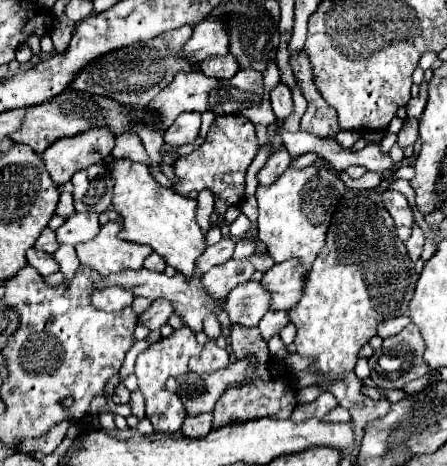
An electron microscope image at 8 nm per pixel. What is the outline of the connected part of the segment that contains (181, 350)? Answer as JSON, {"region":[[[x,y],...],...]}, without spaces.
{"region":[[[189,327],[177,329],[173,331],[171,337],[167,339],[159,339],[153,347],[149,347],[147,351],[143,351],[138,356],[135,364],[135,375],[137,377],[138,388],[145,403],[147,403],[147,419],[153,423],[153,429],[157,433],[173,433],[181,429],[181,423],[185,419],[185,407],[181,401],[179,393],[169,393],[165,389],[165,383],[169,377],[177,377],[179,383],[185,383],[187,377],[187,363],[191,357],[199,357],[201,353],[201,345],[195,339],[195,333]]]}

